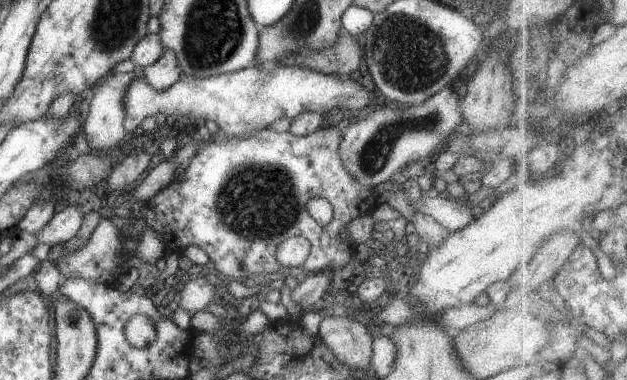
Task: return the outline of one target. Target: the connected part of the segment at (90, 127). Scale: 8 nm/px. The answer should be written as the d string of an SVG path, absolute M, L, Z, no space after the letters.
M114 70L106 73L95 90L95 94L90 103L90 113L83 123L83 130L86 134L87 144L92 151L111 151L121 142L128 138L124 129L124 98L129 84L134 79L134 73L117 73Z

